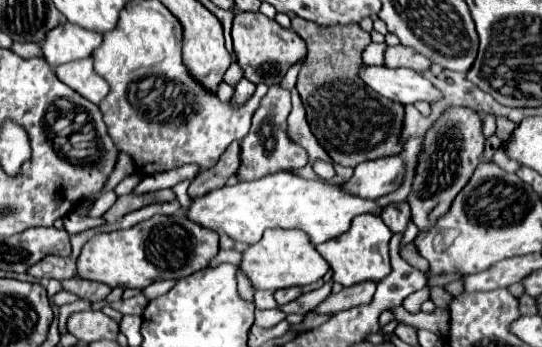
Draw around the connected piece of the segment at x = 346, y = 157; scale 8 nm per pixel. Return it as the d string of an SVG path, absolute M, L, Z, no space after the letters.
M299 16L291 20L291 28L307 44L307 58L297 78L297 90L307 110L307 122L333 162L355 168L367 160L399 154L401 146L397 144L403 106L377 96L371 88L365 88L365 82L357 76L357 68L363 64L361 52L371 42L369 32L359 24L319 26Z

